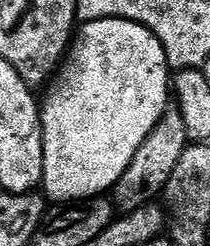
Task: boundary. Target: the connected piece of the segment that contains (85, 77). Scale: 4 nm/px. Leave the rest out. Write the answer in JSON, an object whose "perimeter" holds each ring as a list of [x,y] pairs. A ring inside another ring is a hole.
{"perimeter":[[[93,18],[85,21],[77,29],[71,47],[54,77],[47,83],[46,91],[48,95],[42,98],[42,109],[40,111],[40,126],[44,130],[44,180],[42,190],[49,199],[60,202],[56,204],[76,204],[85,198],[94,198],[111,191],[115,187],[116,181],[130,168],[130,160],[142,148],[146,136],[158,124],[158,120],[163,116],[165,110],[170,106],[170,67],[168,57],[164,51],[164,46],[152,35],[142,24],[131,22],[125,18]]]}

